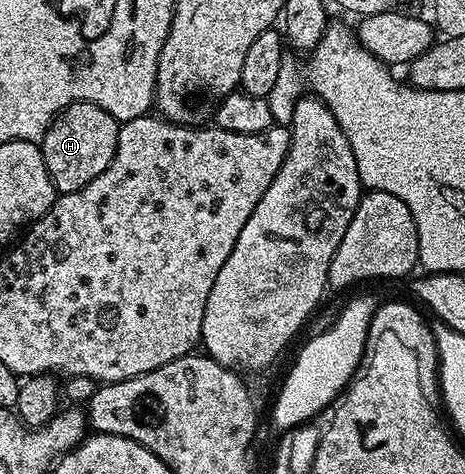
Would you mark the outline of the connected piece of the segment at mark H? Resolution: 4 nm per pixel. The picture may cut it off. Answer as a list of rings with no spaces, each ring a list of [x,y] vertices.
[[[72,103],[66,107],[39,140],[45,168],[54,188],[60,194],[66,195],[95,181],[95,177],[99,177],[99,173],[103,173],[103,169],[111,165],[118,137],[118,121],[111,117],[111,113],[107,113],[107,109],[99,109],[99,105],[90,103]]]

